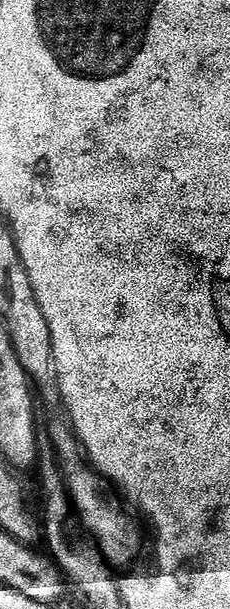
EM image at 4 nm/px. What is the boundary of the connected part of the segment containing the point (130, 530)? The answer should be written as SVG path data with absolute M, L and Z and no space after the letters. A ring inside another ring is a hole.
M73 462L69 468L67 466L67 481L69 497L72 499L72 509L78 519L81 517L81 522L85 525L87 532L85 534L96 543L110 567L125 566L128 562L135 561L141 554L141 545L145 542L144 536L141 535L141 526L136 522L138 519L128 509L121 510L122 503L120 501L117 501L118 503L112 502L108 498L111 490L104 477L96 469L88 468L89 470L85 470L86 463L82 462Z

